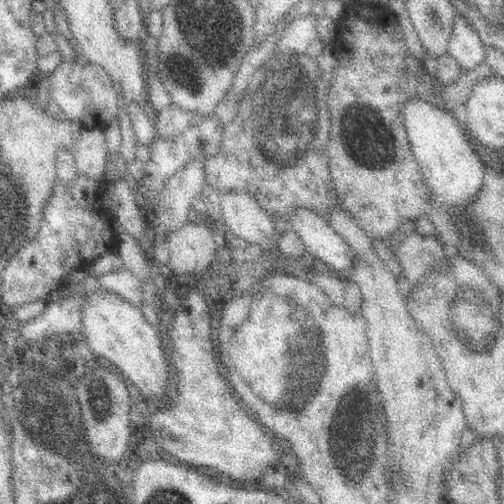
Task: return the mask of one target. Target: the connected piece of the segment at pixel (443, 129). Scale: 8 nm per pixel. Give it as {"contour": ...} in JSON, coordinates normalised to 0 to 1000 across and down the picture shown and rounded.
{"contour":[[[810,194],[794,206],[794,234],[813,278],[813,298],[845,349],[841,365],[851,381],[851,397],[843,427],[871,456],[875,482],[903,490],[907,464],[899,456],[903,448],[893,433],[911,423],[911,417],[950,379],[962,343],[960,325],[944,298],[937,294],[925,258],[909,246],[911,238],[905,238],[895,222],[861,210],[845,196]]]}

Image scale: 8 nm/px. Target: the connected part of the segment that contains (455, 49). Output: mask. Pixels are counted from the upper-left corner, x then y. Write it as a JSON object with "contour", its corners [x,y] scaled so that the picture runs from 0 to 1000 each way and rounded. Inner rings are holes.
{"contour":[[[905,18],[891,69],[893,75],[889,105],[899,111],[899,115],[907,121],[907,127],[919,141],[946,133],[958,123],[960,89],[956,85],[956,79],[952,77],[952,69],[948,69],[948,62],[933,46],[933,38],[929,38],[929,32],[909,26]]]}

